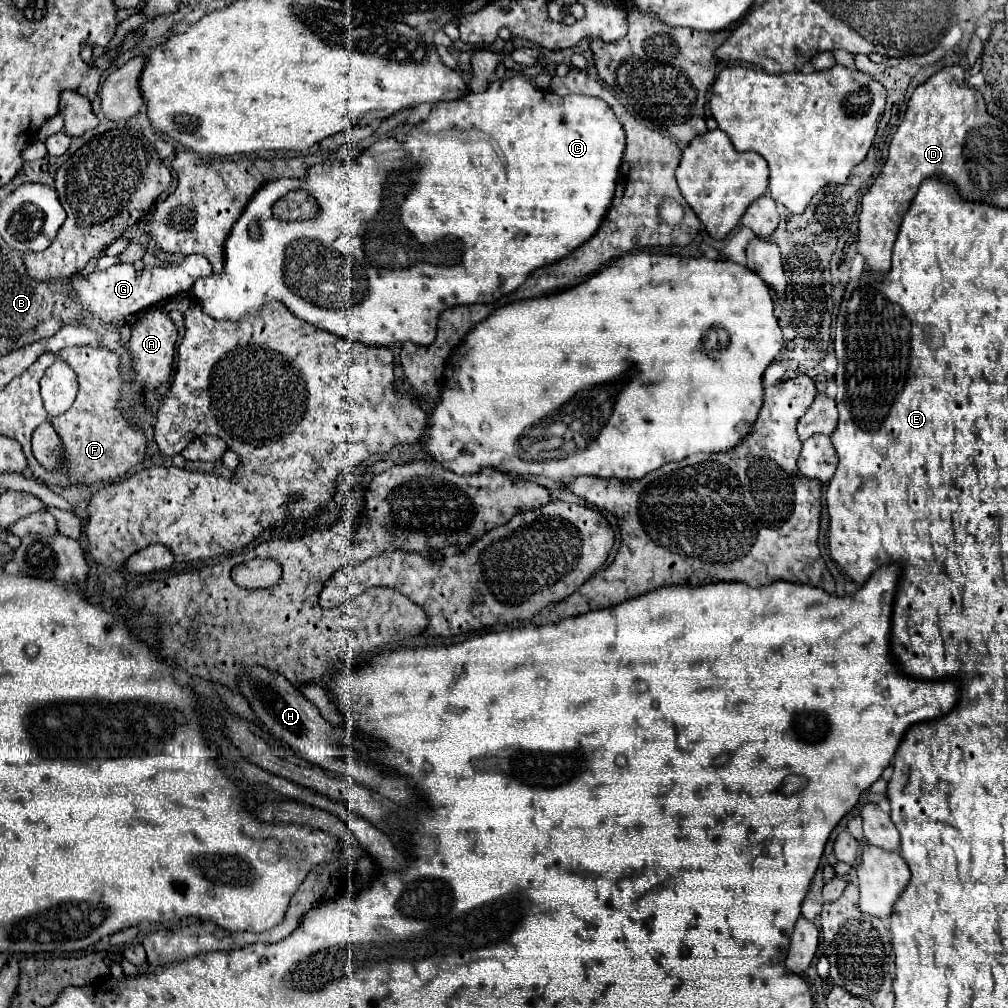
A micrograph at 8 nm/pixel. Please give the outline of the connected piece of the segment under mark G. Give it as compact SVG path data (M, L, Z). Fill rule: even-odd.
M190 254L180 264L174 264L174 266L154 266L154 268L136 270L134 264L116 264L116 266L110 266L108 270L96 268L88 276L74 274L72 284L68 284L66 288L68 288L68 294L72 294L72 300L78 300L82 312L90 312L92 316L100 318L100 322L104 324L114 324L178 292L188 292L194 280L202 276L212 276L210 262L200 254Z

